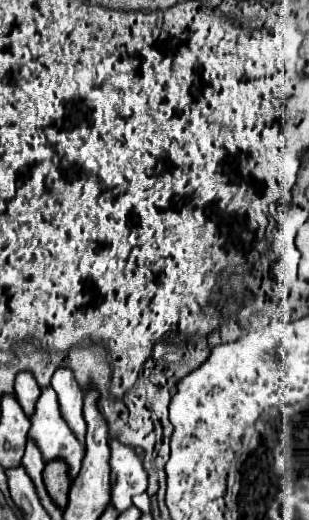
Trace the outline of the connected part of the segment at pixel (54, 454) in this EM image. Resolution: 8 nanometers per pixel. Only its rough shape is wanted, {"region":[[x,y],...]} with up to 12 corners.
{"region":[[51,386],[31,414],[43,460],[63,458],[75,478],[85,446],[59,412]]}

